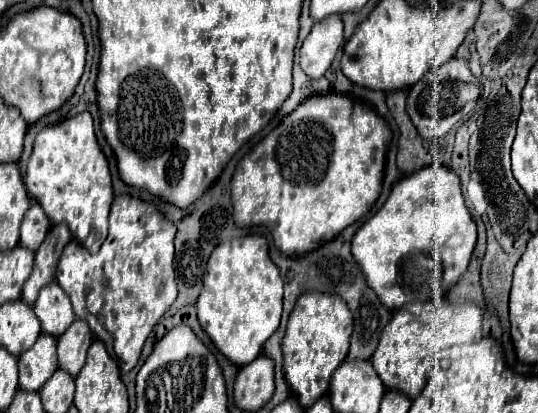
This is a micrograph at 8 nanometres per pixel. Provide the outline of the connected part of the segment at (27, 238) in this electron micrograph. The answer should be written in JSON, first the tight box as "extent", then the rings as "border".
{"extent":[20,203,50,251],"border":[[[34,203],[24,215],[24,221],[20,227],[20,245],[28,245],[28,249],[36,251],[44,241],[48,229],[50,229],[50,221],[44,209],[38,203]]]}

